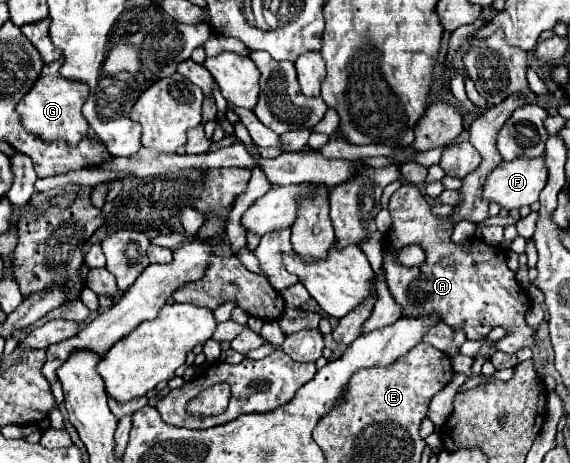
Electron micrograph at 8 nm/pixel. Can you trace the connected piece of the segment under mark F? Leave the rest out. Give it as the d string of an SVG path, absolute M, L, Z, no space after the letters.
M545 155L537 159L517 157L513 161L501 161L487 177L483 197L487 201L497 201L507 211L531 205L539 199L547 175Z

